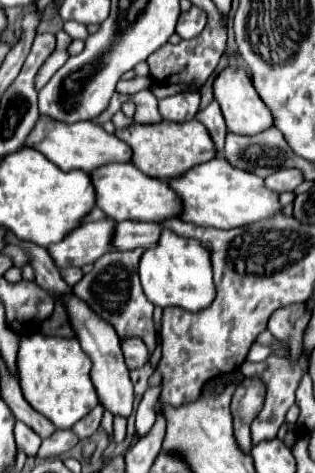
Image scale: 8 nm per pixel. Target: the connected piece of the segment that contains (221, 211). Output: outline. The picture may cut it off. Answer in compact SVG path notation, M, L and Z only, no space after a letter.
M213 157L207 163L195 165L187 173L173 177L167 183L181 199L181 221L193 225L233 229L237 225L249 225L253 221L273 217L273 213L281 209L279 195L265 189L261 177L233 169L223 157Z

